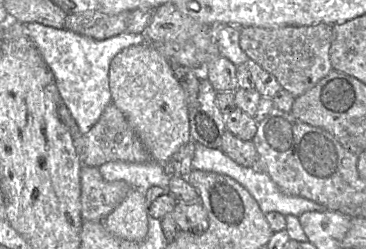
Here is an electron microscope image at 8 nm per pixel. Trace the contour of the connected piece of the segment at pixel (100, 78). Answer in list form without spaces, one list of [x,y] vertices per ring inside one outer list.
[[[40,23],[24,24],[25,33],[34,41],[50,69],[62,102],[69,109],[82,134],[88,132],[99,120],[106,106],[112,103],[109,87],[109,66],[114,56],[126,47],[145,42],[144,34],[123,32],[105,40],[95,40],[66,28],[56,29]]]

